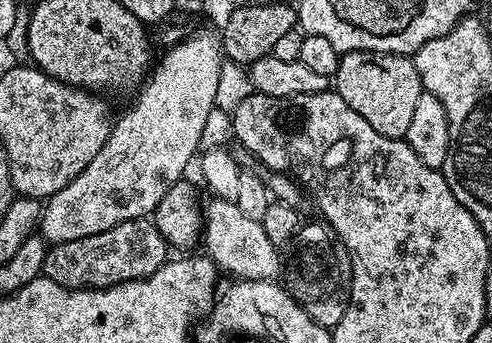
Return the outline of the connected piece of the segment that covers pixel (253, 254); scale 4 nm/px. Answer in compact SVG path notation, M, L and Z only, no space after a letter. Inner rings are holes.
M212 198L205 203L202 210L202 246L205 246L205 255L217 265L221 271L228 271L237 279L243 281L273 281L282 272L282 256L279 249L270 243L266 230L260 222L242 213L236 203L224 201L221 198Z

